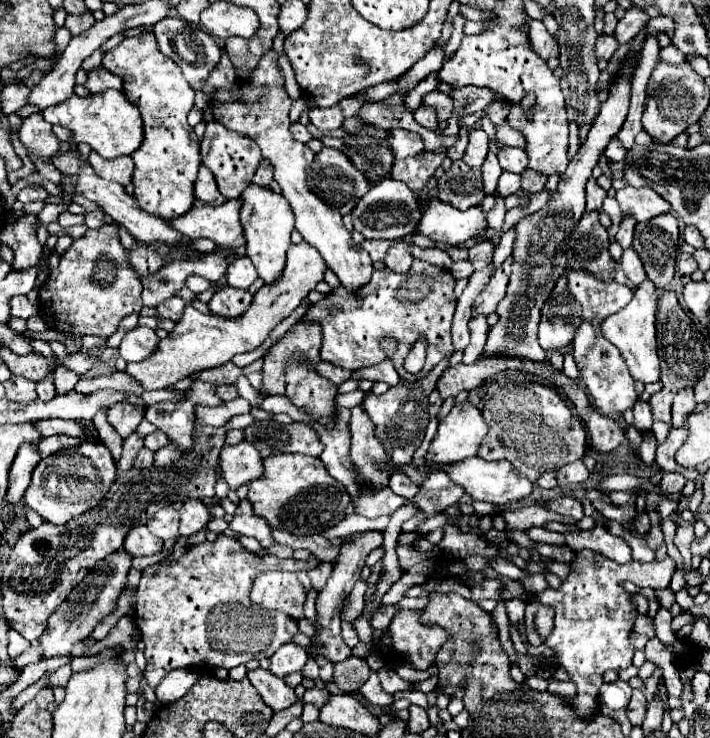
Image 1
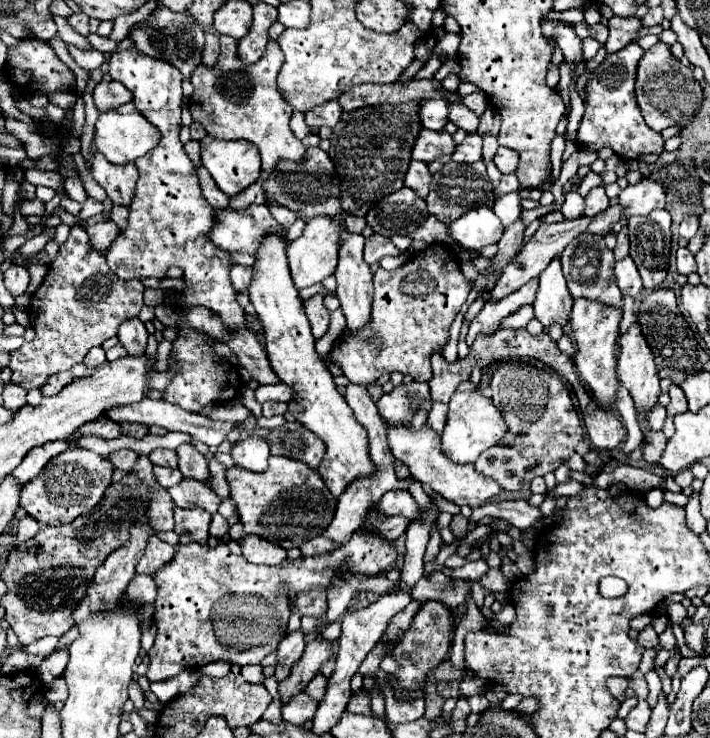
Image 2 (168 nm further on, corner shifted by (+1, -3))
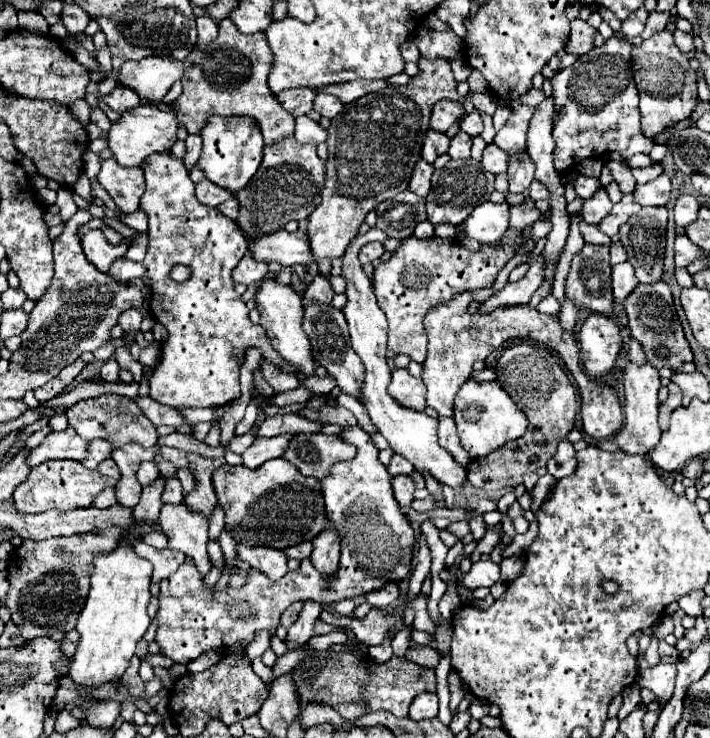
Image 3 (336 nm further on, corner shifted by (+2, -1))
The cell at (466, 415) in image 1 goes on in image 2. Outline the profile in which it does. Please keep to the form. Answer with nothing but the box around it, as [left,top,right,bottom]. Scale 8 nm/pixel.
[440,391,506,463]

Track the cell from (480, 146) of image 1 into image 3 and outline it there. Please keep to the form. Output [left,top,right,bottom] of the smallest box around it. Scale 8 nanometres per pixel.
[447,129,471,159]

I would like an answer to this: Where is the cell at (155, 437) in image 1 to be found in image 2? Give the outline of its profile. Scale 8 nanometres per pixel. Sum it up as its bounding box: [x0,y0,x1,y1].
[148,449,178,467]

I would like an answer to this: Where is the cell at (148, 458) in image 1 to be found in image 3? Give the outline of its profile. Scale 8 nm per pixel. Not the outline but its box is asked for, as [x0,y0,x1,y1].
[81,439,111,469]

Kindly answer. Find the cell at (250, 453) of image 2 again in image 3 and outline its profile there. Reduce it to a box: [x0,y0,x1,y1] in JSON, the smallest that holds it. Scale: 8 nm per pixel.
[243,435,293,469]

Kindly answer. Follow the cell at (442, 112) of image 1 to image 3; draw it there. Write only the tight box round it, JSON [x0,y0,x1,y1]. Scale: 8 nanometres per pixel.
[461,111,483,135]

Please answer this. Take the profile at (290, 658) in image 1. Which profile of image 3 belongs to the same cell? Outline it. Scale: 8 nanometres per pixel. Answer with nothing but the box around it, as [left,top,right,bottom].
[285,601,321,649]

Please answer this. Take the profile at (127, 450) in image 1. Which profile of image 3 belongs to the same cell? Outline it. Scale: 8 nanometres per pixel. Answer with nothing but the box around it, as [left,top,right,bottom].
[67,395,159,449]

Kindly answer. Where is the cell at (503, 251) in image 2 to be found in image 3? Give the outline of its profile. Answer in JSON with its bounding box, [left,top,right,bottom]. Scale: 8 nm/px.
[511,197,541,229]

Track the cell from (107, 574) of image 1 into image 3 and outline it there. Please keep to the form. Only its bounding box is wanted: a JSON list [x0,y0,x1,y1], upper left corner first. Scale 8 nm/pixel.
[133,475,165,523]

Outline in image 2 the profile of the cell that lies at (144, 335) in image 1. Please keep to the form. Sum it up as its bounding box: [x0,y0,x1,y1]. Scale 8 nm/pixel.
[118,317,148,353]

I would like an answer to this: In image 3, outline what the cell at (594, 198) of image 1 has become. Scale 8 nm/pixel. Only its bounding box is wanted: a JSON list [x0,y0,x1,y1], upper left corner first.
[583,187,613,225]

